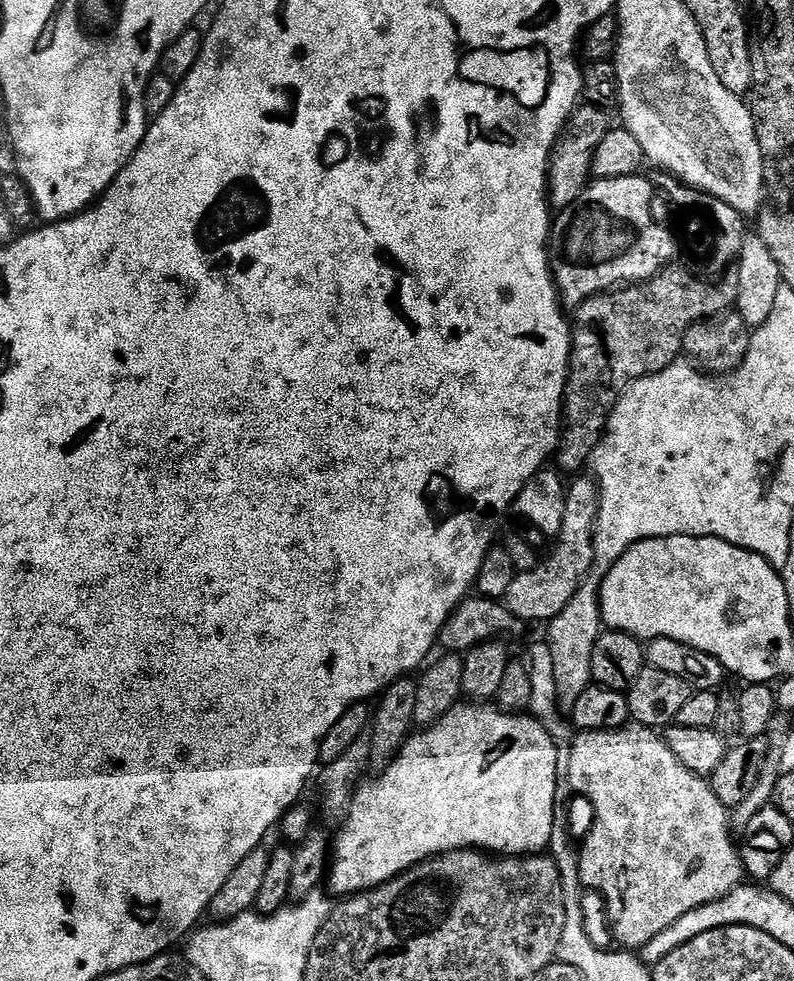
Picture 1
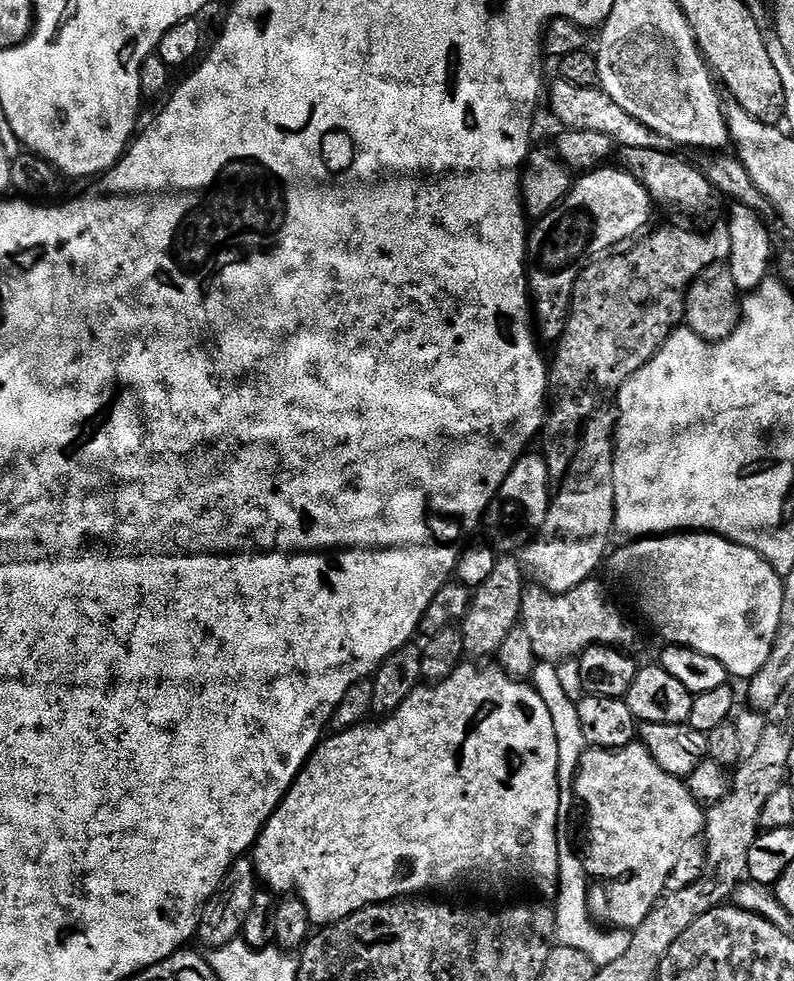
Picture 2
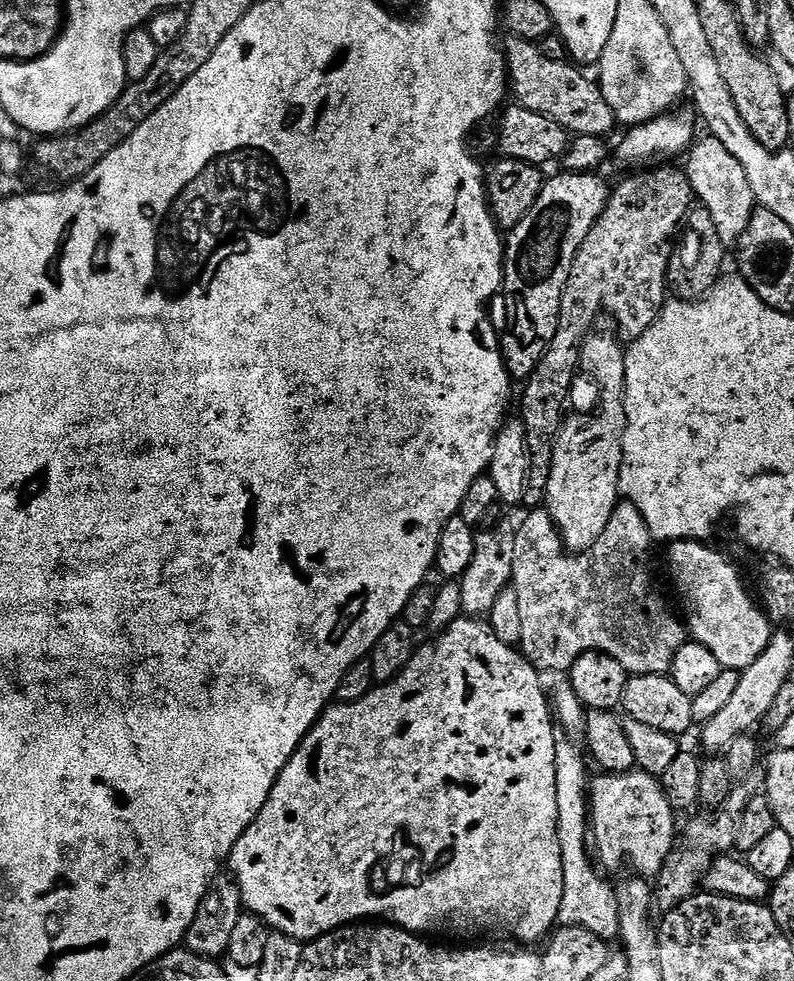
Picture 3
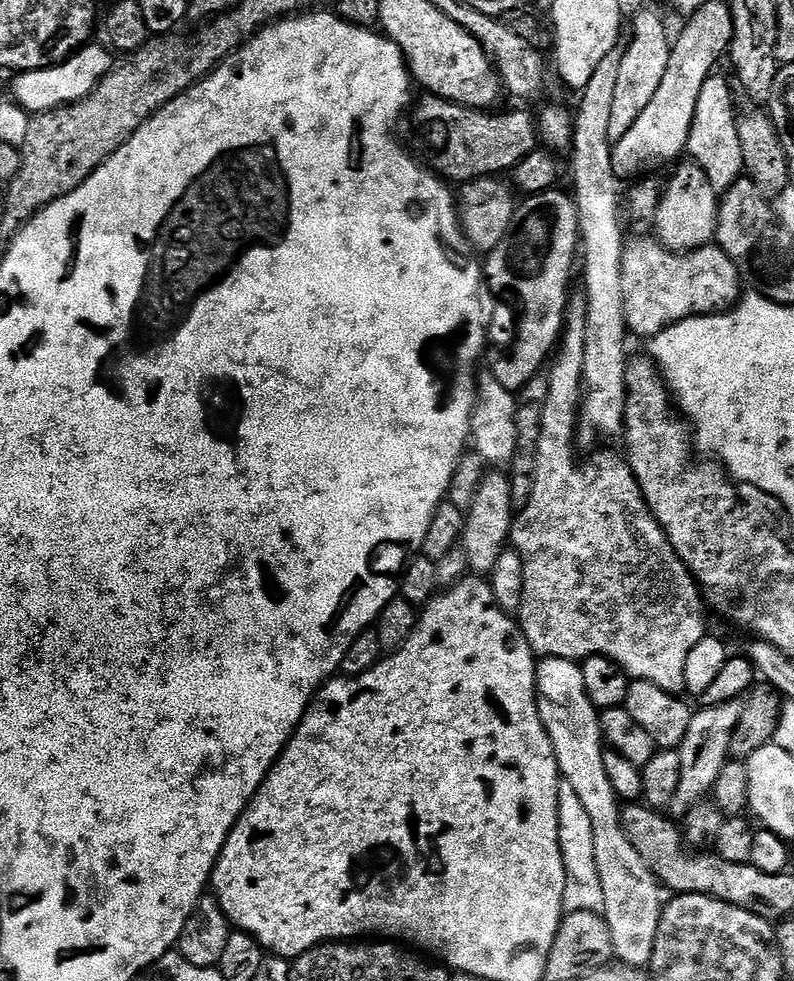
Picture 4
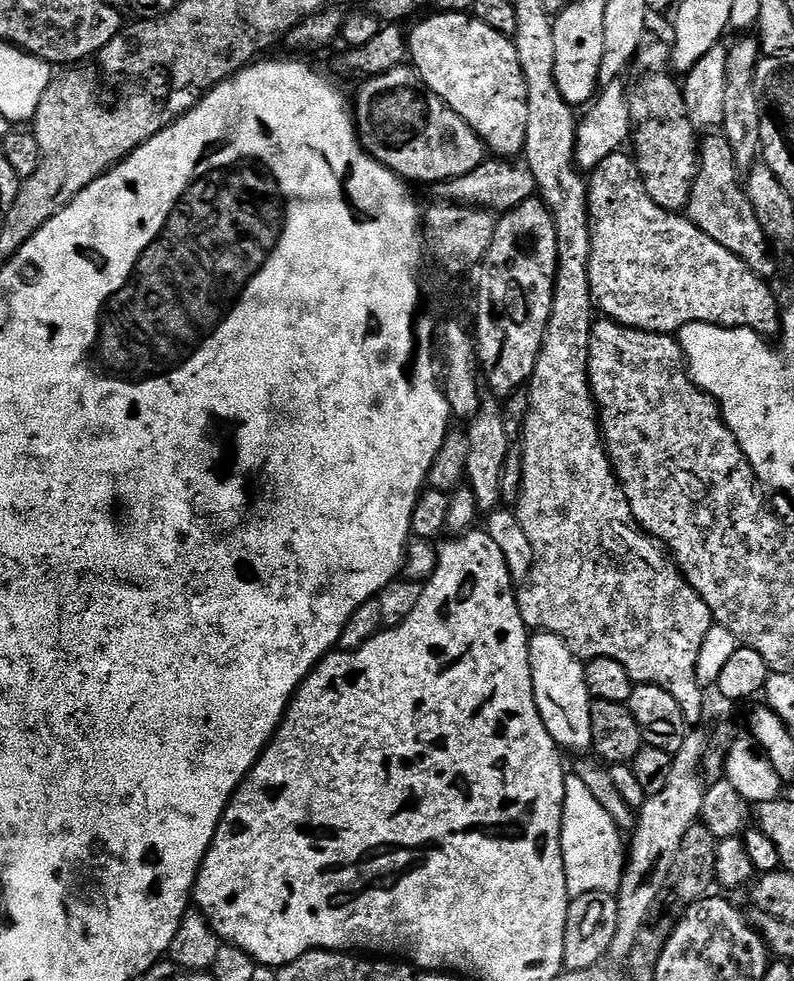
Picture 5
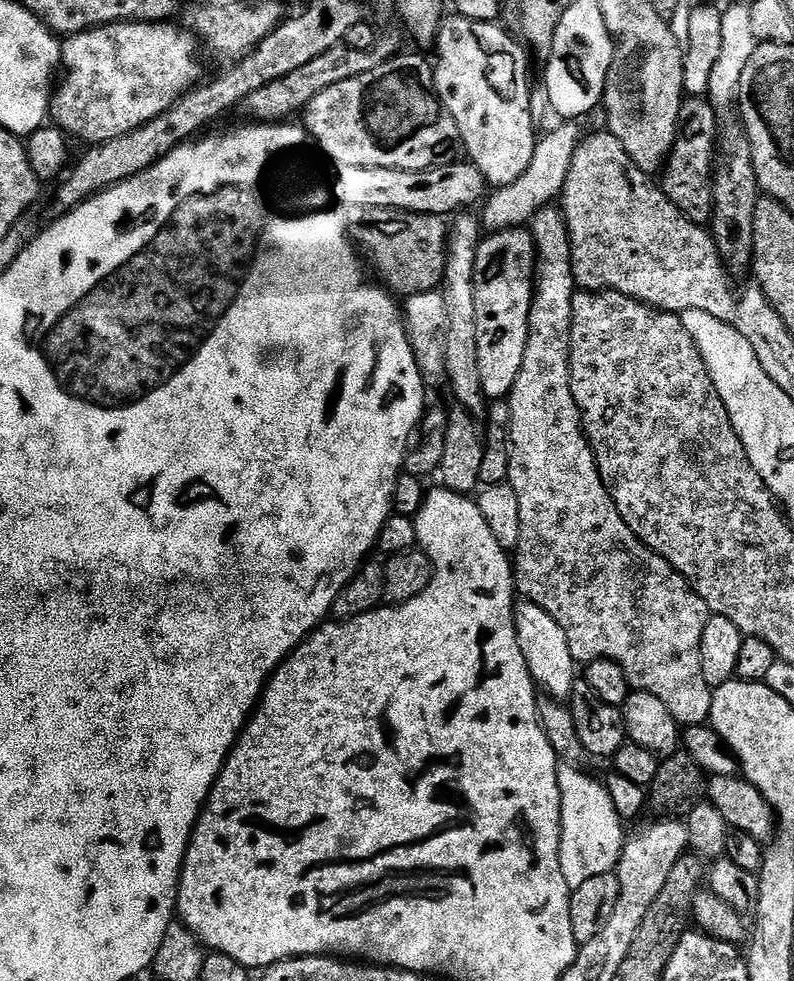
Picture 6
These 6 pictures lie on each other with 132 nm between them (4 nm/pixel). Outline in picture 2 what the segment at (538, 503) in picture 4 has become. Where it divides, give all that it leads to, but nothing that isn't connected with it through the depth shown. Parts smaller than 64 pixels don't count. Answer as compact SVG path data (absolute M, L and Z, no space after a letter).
M596 578L587 580L569 592L546 592L539 586L529 587L525 591L520 607L520 624L530 637L530 646L534 648L537 661L559 665L579 657L580 653L596 644L621 650L631 649L636 632L598 581Z

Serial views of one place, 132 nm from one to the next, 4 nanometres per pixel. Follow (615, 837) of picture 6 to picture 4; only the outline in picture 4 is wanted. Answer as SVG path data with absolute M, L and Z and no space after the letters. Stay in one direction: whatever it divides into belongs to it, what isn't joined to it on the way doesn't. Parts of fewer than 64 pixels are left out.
M563 779L560 781L558 790L558 838L568 879L564 895L565 913L603 913L602 883L598 876L597 863L594 860L594 829L590 826L590 814L586 814L578 794L574 794L574 786L570 786L570 782Z

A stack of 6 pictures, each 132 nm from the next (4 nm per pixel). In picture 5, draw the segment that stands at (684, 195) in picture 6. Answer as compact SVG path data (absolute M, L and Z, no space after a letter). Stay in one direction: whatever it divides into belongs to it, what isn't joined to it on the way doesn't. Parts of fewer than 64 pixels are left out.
M708 134L698 144L698 167L692 193L688 199L686 215L702 234L714 238L718 246L726 246L730 254L737 256L750 270L765 278L772 278L776 264L768 253L770 241L750 206L747 187L742 183L742 169L734 162L734 150L723 134Z

